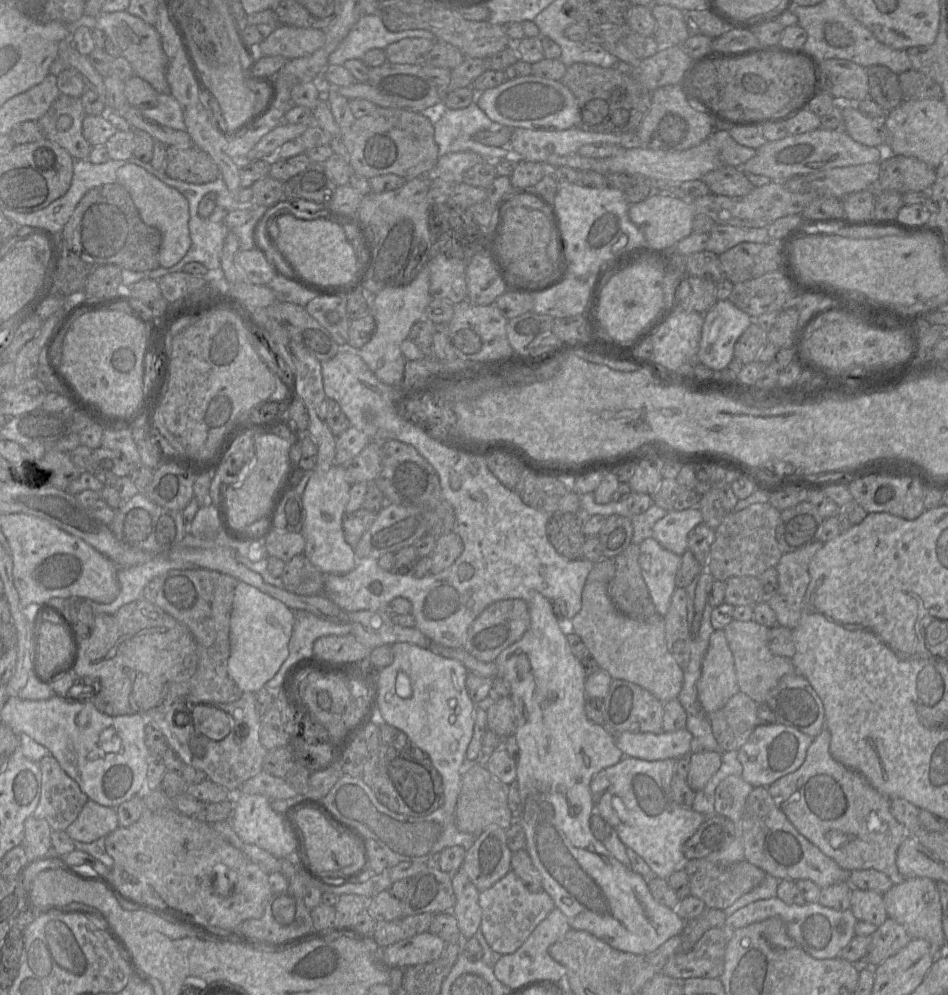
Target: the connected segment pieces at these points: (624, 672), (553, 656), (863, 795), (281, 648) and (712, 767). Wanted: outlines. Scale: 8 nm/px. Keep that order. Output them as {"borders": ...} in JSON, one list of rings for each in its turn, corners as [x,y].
{"borders":[[[[601,559],[594,564],[582,591],[581,609],[572,619],[572,631],[582,639],[600,669],[607,671],[612,679],[635,683],[648,690],[662,703],[677,699],[683,685],[683,669],[667,649],[664,617],[656,613],[646,621],[639,622],[618,611],[609,595],[609,583],[614,575],[614,559]]],[[[532,593],[526,601],[530,612],[528,630],[495,660],[497,676],[509,683],[516,717],[514,736],[519,747],[516,783],[522,813],[515,821],[524,829],[525,850],[541,874],[542,889],[567,917],[571,928],[589,932],[616,950],[645,956],[671,937],[683,934],[687,922],[676,910],[658,903],[649,890],[648,881],[617,860],[594,837],[590,828],[590,818],[594,813],[590,782],[599,771],[617,764],[624,754],[616,746],[615,735],[586,716],[586,676],[580,659],[573,655],[562,631],[562,621],[559,623],[553,615],[552,602],[540,593]]],[[[824,727],[810,744],[803,764],[767,787],[768,792],[779,805],[788,820],[807,840],[847,872],[875,869],[887,875],[895,884],[905,877],[899,872],[896,857],[904,839],[912,836],[890,811],[889,799],[873,788],[859,773],[837,762],[830,754],[831,734]]],[[[239,582],[234,591],[230,617],[229,676],[243,692],[263,688],[279,671],[289,656],[289,642],[296,613],[283,602],[245,582]]],[[[699,751],[689,754],[690,769],[687,775],[689,786],[696,792],[705,787],[722,763],[722,754],[714,751]]]]}

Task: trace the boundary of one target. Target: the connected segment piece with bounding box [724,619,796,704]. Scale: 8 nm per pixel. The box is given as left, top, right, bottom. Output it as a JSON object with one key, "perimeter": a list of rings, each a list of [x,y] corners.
{"perimeter":[[[732,620],[724,633],[734,658],[736,677],[740,691],[757,704],[764,703],[768,693],[777,686],[782,677],[795,671],[791,659],[774,655],[768,647],[770,628],[751,621]]]}

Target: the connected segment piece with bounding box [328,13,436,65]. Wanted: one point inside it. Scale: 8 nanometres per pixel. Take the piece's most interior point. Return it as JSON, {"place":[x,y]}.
{"place":[369,32]}

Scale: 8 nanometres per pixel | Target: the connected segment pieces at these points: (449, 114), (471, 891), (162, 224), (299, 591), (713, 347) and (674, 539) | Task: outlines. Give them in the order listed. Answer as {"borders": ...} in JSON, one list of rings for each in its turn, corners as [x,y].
{"borders":[[[[476,102],[462,109],[448,109],[440,107],[434,113],[434,140],[439,148],[439,157],[450,152],[472,151],[480,155],[483,160],[501,160],[514,155],[508,146],[486,146],[474,140],[474,135],[481,130],[497,130],[503,125],[497,124],[482,111]]],[[[462,871],[452,874],[452,887],[456,903],[451,912],[457,919],[458,928],[463,939],[468,940],[475,936],[481,924],[480,890]]],[[[126,164],[117,170],[118,182],[129,191],[142,220],[157,228],[162,234],[159,251],[160,266],[169,268],[177,264],[191,246],[189,232],[189,204],[187,199],[175,188],[165,184],[144,168],[135,164]]],[[[303,553],[286,562],[281,578],[284,588],[297,595],[313,596],[324,592],[325,574]]],[[[729,299],[717,300],[704,315],[704,324],[697,356],[699,361],[714,370],[722,371],[734,358],[734,346],[754,318],[737,308]]],[[[699,507],[683,511],[669,511],[653,526],[653,538],[666,550],[682,555],[688,550],[688,535],[703,523]]]]}

